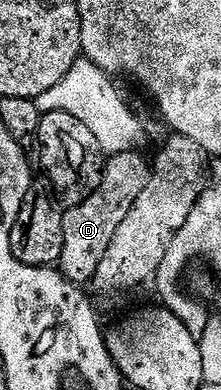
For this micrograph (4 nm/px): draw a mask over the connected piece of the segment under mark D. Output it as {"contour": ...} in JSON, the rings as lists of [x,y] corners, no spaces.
{"contour":[[[135,151],[108,157],[105,161],[105,173],[95,194],[91,194],[91,198],[87,198],[82,204],[72,205],[64,213],[63,254],[59,271],[72,284],[85,286],[88,280],[90,283],[96,277],[99,262],[103,262],[103,254],[107,254],[111,238],[115,238],[115,230],[119,230],[131,206],[135,206],[135,198],[143,194],[149,181],[151,164],[141,155],[140,151]]]}

